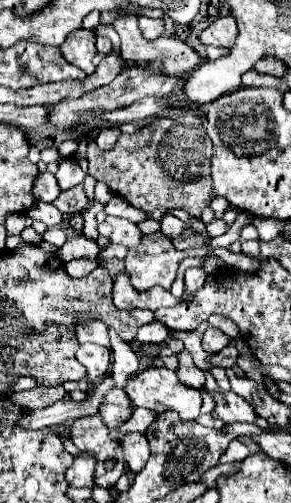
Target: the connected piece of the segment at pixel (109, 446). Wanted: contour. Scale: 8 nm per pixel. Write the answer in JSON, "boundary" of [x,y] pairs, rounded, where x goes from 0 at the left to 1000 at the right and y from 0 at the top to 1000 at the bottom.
{"boundary":[[[299,827],[299,831],[265,831],[244,847],[244,875],[271,895],[313,899],[333,915],[333,922],[361,926],[361,938],[375,934],[381,942],[361,950],[361,958],[333,958],[333,966],[395,966],[395,954],[409,950],[409,926],[416,926],[416,942],[430,938],[430,915],[423,915],[423,899],[409,891],[402,879],[388,879],[375,871],[375,855],[354,843],[347,827]]]}

